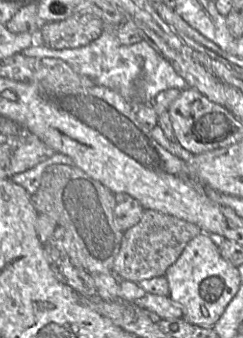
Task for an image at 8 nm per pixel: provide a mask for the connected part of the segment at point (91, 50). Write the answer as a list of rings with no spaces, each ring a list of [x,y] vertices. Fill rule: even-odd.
[[[105,25],[101,36],[84,47],[76,49],[54,50],[47,47],[40,41],[37,41],[31,47],[24,49],[21,53],[27,57],[33,58],[60,59],[70,65],[70,67],[79,75],[90,78],[95,83],[95,85],[100,85],[115,90],[127,102],[133,102],[137,99],[140,99],[140,104],[149,104],[158,93],[164,90],[178,89],[183,91],[188,88],[186,81],[175,72],[170,63],[157,54],[157,52],[145,41],[141,41],[130,46],[121,45],[117,38],[117,27],[115,26]],[[137,77],[143,79],[143,96],[140,98],[134,97],[134,80]]]

